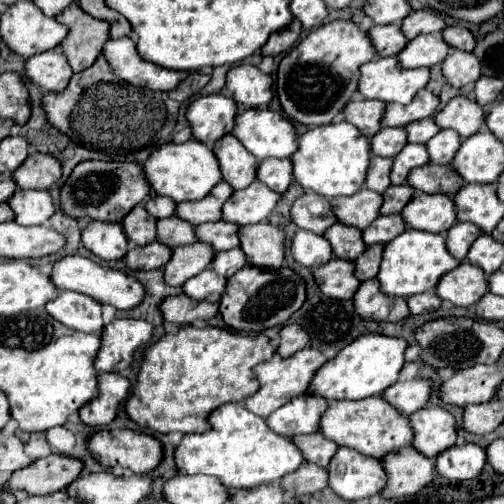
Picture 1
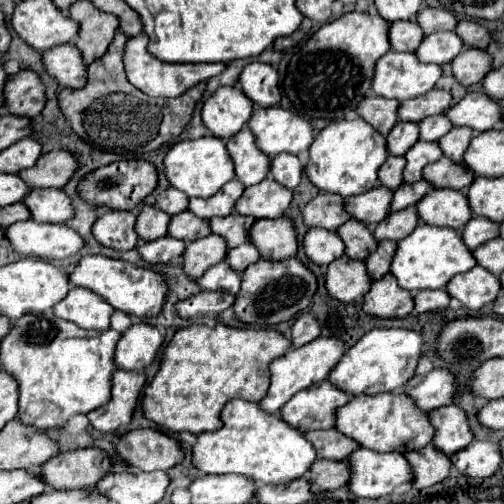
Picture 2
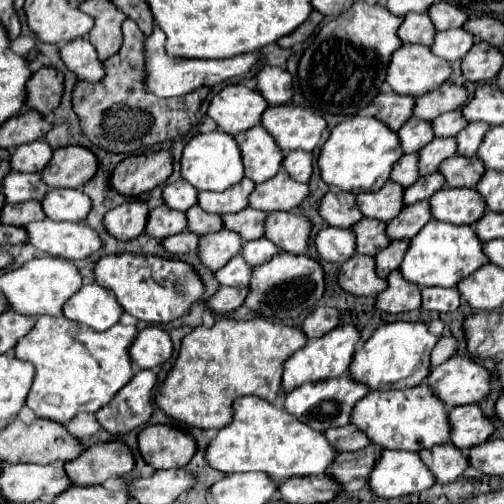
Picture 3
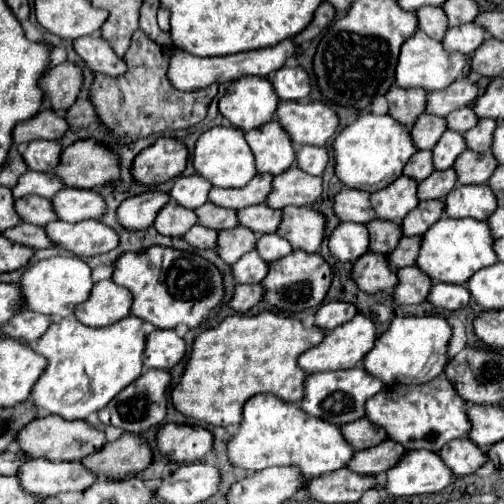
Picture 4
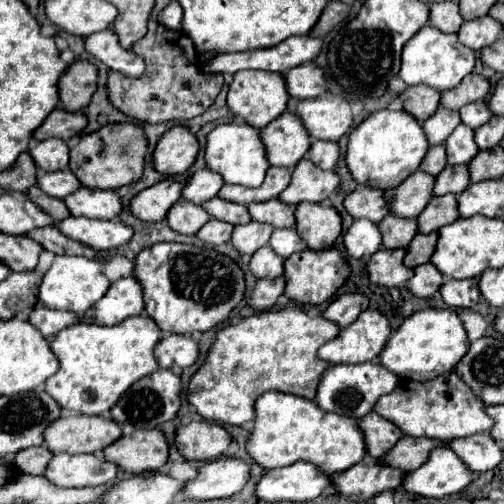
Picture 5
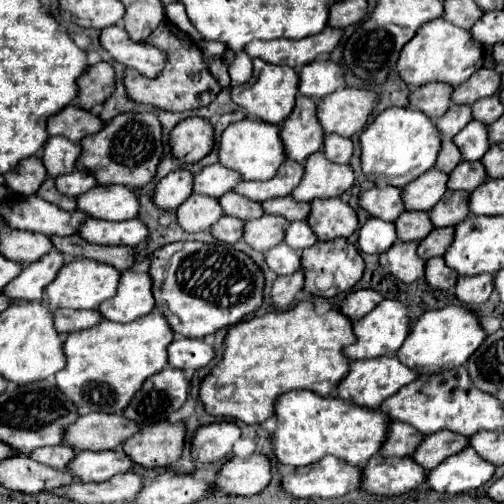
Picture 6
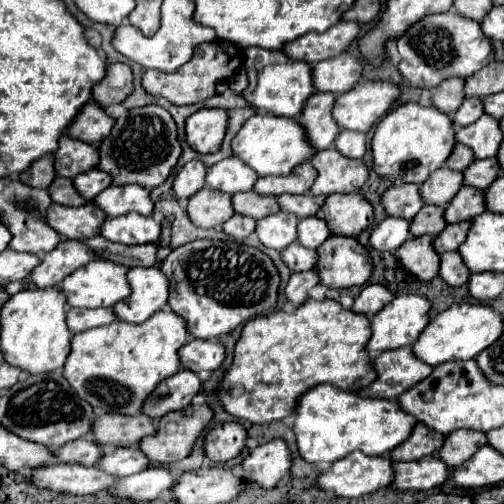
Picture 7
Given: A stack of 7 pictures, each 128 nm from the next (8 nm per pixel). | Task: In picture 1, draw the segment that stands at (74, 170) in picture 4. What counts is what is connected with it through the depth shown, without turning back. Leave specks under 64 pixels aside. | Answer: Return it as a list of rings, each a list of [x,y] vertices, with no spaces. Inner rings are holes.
[[[34,152],[30,154],[24,164],[12,174],[14,182],[22,190],[48,190],[54,182],[62,176],[62,164],[48,154]]]

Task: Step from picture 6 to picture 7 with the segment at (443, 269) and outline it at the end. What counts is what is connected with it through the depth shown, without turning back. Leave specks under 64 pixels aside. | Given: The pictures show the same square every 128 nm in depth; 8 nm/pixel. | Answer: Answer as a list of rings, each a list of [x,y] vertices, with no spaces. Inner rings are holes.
[[[444,252],[440,260],[440,276],[450,284],[450,286],[464,286],[468,282],[468,272],[466,264],[462,262],[460,252]]]

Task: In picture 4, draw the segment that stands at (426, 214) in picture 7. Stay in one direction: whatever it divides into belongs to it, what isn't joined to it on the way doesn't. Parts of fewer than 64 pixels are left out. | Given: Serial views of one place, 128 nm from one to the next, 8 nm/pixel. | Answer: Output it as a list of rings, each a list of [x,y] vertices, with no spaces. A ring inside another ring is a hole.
[[[380,218],[372,220],[368,224],[368,230],[370,230],[370,250],[380,254],[392,252],[400,242],[400,238],[404,236],[400,224],[390,220],[380,220]]]

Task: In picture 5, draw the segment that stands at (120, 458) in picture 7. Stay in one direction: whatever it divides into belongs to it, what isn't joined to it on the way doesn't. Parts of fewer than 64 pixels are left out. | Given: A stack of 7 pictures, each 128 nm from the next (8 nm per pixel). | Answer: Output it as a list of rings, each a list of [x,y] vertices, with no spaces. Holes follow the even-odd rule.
[[[54,454],[46,468],[46,478],[62,488],[100,486],[116,478],[118,466],[108,462],[102,454]]]

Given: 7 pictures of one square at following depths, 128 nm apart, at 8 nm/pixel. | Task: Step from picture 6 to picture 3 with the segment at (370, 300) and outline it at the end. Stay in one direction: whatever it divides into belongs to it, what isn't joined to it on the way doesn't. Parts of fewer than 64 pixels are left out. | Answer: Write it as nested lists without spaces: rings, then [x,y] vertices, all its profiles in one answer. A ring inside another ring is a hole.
[[[320,306],[312,314],[308,314],[308,318],[304,320],[302,330],[308,338],[320,338],[326,332],[330,332],[332,328],[336,328],[338,324],[340,324],[340,310]]]

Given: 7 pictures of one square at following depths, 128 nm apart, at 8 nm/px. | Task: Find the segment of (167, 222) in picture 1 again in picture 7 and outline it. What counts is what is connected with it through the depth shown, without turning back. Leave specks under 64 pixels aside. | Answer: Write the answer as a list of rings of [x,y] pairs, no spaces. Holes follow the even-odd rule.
[[[238,192],[232,196],[232,202],[234,202],[234,210],[238,214],[252,216],[256,220],[260,220],[268,214],[276,214],[280,210],[276,196],[262,196],[256,192]]]

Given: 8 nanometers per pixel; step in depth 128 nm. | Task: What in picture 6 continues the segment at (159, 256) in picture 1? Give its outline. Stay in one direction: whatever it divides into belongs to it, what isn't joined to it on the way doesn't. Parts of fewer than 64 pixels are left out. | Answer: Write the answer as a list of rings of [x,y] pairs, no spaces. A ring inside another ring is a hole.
[[[222,216],[214,226],[212,226],[212,236],[216,240],[222,240],[222,242],[228,242],[228,244],[234,244],[242,238],[244,234],[244,222],[240,222],[238,218],[232,218],[232,216]]]

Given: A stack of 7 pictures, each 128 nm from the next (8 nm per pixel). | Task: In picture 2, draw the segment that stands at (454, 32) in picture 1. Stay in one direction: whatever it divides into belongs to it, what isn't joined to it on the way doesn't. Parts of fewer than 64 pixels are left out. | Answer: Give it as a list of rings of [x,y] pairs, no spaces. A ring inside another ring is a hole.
[[[470,20],[458,22],[456,34],[464,40],[466,46],[480,48],[480,50],[484,50],[484,48],[490,44],[490,40],[492,40],[492,34],[490,34],[488,28],[480,26],[478,22],[470,22]]]

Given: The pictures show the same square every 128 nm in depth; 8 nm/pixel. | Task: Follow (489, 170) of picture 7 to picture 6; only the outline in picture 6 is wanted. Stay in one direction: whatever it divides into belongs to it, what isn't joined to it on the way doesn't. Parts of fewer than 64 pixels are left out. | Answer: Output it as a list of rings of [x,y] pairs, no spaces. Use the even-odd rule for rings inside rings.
[[[462,162],[450,174],[448,186],[454,186],[452,190],[474,192],[486,178],[488,176],[486,176],[486,168],[482,162]]]

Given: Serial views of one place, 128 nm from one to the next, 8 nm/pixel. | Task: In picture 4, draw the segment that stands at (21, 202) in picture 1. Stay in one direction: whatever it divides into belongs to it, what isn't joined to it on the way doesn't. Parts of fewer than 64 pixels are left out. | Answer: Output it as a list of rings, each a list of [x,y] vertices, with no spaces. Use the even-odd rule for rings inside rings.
[[[66,186],[52,198],[52,206],[60,220],[82,222],[100,220],[106,214],[106,202],[98,190],[80,190]]]

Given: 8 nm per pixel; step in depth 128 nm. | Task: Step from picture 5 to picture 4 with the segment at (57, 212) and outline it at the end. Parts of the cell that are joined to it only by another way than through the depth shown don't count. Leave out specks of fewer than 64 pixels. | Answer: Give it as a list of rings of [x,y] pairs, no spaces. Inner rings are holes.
[[[24,196],[16,200],[16,212],[20,214],[22,220],[36,224],[36,226],[44,226],[48,222],[58,220],[52,202],[42,198],[42,196]]]

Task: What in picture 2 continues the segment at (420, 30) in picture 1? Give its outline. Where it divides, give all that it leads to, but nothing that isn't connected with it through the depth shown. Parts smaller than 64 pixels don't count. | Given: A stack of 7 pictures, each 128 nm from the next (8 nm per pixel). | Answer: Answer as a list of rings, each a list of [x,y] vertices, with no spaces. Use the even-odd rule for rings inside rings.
[[[422,8],[418,18],[416,18],[422,26],[422,30],[426,34],[432,34],[432,32],[440,32],[440,30],[454,30],[458,20],[452,12],[444,10],[444,8]]]

